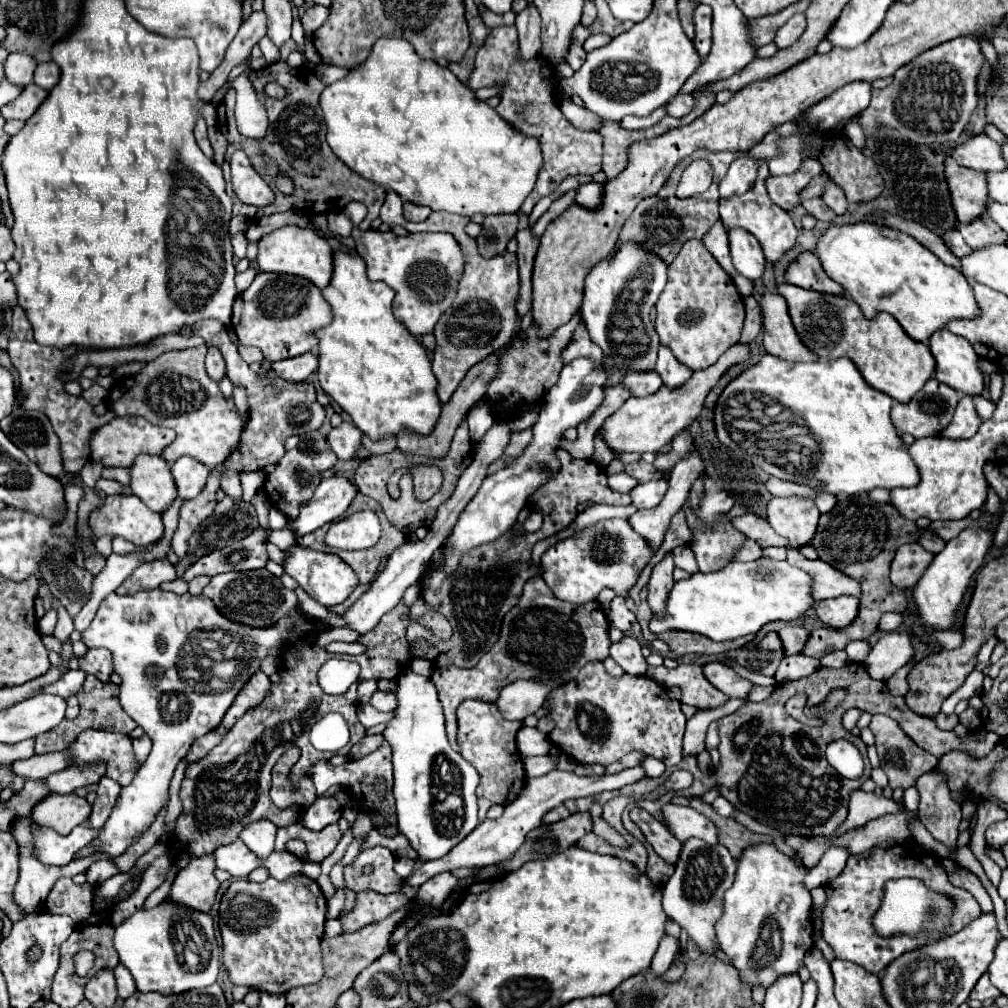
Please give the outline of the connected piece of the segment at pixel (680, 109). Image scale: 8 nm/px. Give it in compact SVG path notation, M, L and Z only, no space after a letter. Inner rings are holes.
M678 93L678 95L670 101L670 105L668 105L666 109L668 109L668 115L672 115L672 117L682 117L682 115L688 115L692 107L694 107L692 97L690 97L688 93Z

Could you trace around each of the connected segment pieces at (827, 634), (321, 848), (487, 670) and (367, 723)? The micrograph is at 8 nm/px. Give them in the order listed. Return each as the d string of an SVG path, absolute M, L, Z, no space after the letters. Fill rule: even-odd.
M854 495L848 499L840 499L830 513L820 515L816 537L812 537L812 545L818 551L818 557L830 563L832 567L840 569L848 577L856 579L862 585L862 597L860 597L860 611L856 621L840 631L830 627L814 629L808 637L808 643L802 649L804 655L822 659L826 651L830 653L836 649L844 649L848 641L868 639L872 633L876 633L878 619L884 613L888 611L904 613L904 609L908 607L908 597L902 589L896 589L890 583L888 569L896 549L904 543L916 543L920 533L922 531L914 525L914 521L902 517L896 507L878 503L868 495Z
M294 823L290 827L278 829L276 849L278 851L286 849L288 839L300 839L308 845L308 859L314 863L320 863L324 857L330 855L330 851L334 851L342 836L338 824L329 825L326 829L316 832Z
M534 577L526 583L520 603L508 611L502 623L500 641L490 649L474 669L436 669L432 673L432 683L436 685L450 745L458 751L456 743L456 707L464 699L484 699L494 703L504 685L516 679L532 679L546 685L560 687L566 681L572 681L576 673L588 661L604 661L610 653L608 637L608 619L602 607L594 601L584 607L570 605L554 597L552 589L544 583L542 577ZM566 643L568 643L568 677L566 677Z
M370 703L360 705L360 709L358 709L358 719L366 729L372 725L378 725L378 723L388 723L392 717L394 717L394 713L380 713Z

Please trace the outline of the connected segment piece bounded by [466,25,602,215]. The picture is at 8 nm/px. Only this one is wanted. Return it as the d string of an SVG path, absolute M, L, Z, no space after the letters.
M514 25L492 29L484 45L478 49L474 71L466 81L466 85L472 89L502 83L502 101L496 107L496 111L518 131L526 135L534 135L542 145L544 167L538 175L534 191L526 197L526 201L520 207L520 213L524 215L530 215L532 207L542 197L556 191L556 187L568 175L594 175L600 171L602 165L602 137L598 133L584 133L572 127L572 123L562 115L558 107L558 93L552 81L554 81L554 71L546 59L542 57L530 61L518 59L518 37Z

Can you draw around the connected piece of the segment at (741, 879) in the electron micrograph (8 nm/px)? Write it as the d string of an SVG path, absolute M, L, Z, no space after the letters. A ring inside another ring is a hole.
M774 845L748 847L738 861L736 881L724 895L724 913L716 925L716 935L744 985L768 989L776 979L798 973L804 965L804 955L812 947L812 897L802 885L806 873L806 867L796 865Z

